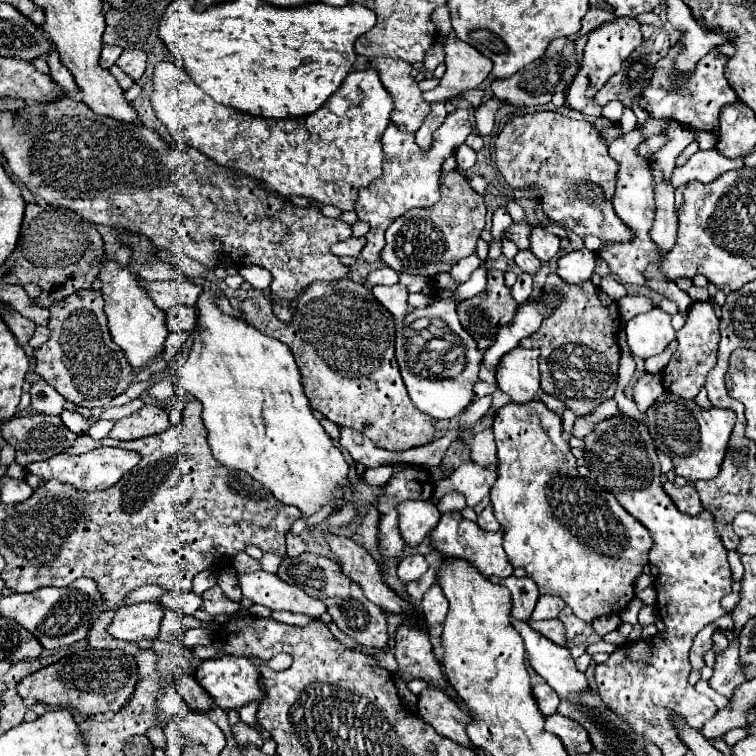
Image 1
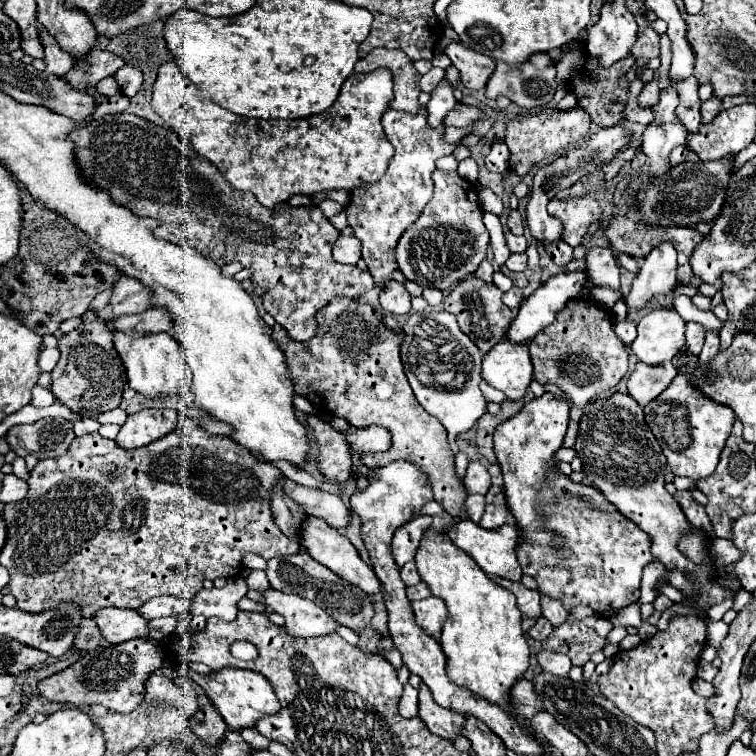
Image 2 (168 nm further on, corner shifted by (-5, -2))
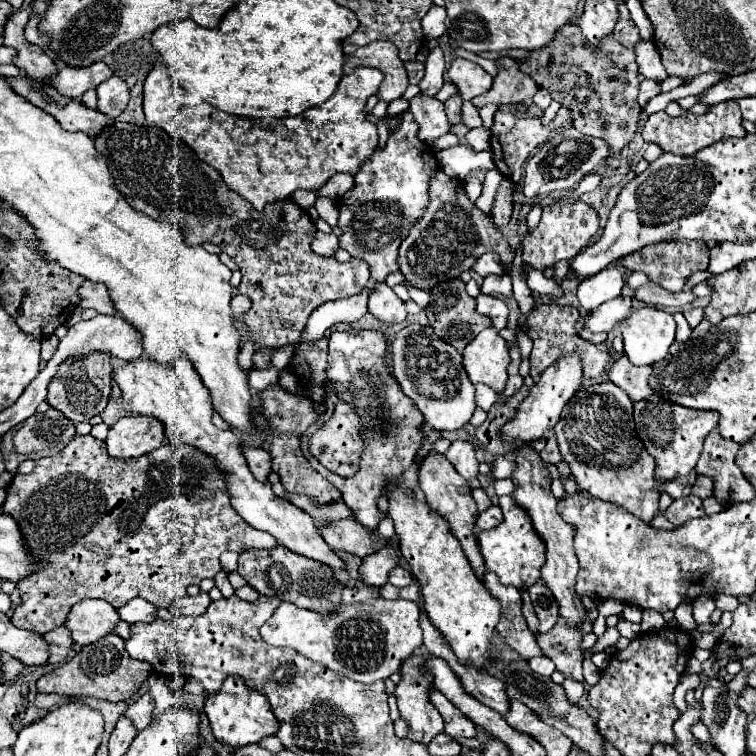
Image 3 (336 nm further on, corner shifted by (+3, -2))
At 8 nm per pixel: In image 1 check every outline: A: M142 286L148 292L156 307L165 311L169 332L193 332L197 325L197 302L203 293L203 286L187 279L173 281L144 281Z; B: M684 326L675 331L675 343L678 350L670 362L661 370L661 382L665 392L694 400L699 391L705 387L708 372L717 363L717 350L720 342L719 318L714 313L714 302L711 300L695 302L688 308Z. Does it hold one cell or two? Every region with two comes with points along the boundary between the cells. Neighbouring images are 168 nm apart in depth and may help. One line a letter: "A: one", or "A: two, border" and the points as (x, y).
A: two, border (196, 307), (181, 303), (173, 305), (165, 312)
B: one

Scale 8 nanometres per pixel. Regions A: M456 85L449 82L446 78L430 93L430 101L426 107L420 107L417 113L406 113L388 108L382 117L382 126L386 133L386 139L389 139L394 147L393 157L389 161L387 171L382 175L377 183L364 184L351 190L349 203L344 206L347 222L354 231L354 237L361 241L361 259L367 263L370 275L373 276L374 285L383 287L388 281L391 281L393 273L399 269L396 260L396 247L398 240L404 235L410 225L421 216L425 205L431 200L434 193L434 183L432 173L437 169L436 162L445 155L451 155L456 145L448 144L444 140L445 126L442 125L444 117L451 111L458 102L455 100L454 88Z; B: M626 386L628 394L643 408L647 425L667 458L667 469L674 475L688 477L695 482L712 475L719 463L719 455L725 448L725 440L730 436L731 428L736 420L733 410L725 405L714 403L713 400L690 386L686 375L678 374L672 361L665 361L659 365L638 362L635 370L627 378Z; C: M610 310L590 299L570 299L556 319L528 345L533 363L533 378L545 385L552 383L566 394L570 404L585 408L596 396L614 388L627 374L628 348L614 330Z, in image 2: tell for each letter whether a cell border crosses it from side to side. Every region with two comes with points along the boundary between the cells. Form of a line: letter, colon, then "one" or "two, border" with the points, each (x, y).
A: two, border (426, 107), (427, 122), (433, 126), (441, 125)
B: two, border (677, 373), (655, 398), (642, 407)
C: one

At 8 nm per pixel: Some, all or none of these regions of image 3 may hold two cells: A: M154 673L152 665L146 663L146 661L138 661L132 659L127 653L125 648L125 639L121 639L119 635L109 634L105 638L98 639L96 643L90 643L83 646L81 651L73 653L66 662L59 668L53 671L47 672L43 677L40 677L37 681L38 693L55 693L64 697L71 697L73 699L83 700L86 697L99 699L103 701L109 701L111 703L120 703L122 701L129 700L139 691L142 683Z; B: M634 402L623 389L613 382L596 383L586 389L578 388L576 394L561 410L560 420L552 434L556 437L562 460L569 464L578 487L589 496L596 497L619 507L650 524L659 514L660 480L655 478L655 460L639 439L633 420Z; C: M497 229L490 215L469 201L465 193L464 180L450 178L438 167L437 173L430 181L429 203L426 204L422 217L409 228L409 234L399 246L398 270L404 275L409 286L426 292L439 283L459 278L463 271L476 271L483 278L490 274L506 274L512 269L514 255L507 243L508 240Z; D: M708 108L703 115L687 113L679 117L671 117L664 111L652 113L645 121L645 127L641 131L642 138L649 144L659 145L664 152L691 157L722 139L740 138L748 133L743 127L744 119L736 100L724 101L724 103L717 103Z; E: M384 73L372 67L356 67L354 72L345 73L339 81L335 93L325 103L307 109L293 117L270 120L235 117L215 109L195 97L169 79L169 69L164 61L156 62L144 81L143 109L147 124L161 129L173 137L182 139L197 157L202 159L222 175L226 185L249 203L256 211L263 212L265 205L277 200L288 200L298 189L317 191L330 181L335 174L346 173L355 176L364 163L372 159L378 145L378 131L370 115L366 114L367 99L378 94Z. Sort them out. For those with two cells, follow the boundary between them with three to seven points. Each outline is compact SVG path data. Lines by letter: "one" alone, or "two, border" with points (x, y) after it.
A: one
B: one
C: two, border (471, 270), (481, 254), (492, 252), (501, 256), (501, 263), (507, 272)
D: one
E: one

